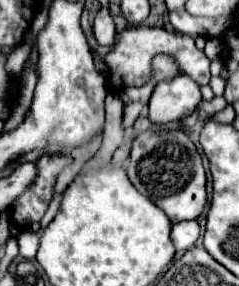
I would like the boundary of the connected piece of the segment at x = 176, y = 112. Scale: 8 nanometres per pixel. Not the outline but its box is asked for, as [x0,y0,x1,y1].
[149,75,201,123]

